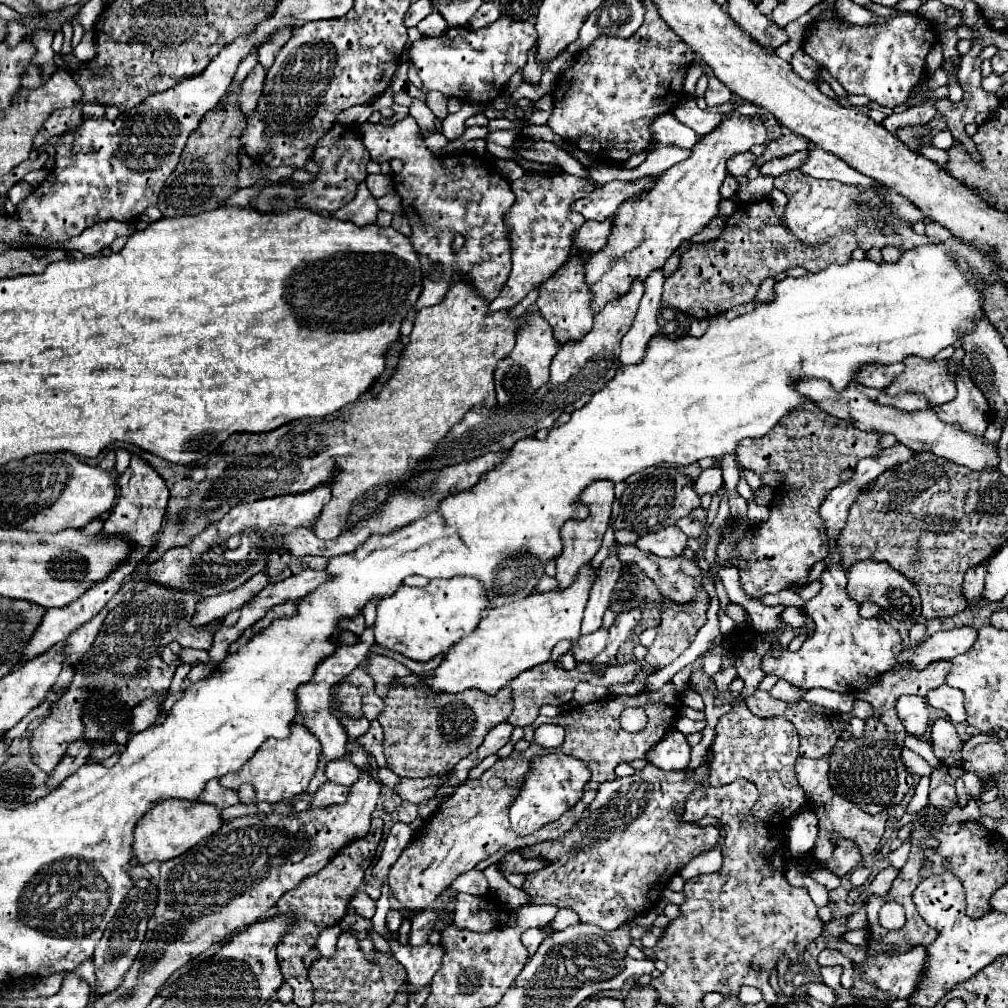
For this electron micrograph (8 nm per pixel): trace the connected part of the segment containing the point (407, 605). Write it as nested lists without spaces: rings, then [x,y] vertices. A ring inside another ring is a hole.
[[[474,577],[432,579],[426,587],[402,585],[398,593],[376,603],[378,617],[374,623],[374,643],[412,661],[426,663],[448,651],[456,641],[460,641],[460,637],[472,633],[486,605],[486,593]]]

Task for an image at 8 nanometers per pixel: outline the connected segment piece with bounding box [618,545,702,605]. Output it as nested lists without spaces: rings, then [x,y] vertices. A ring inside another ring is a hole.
[[[618,545],[618,551],[622,563],[632,563],[642,569],[656,583],[660,593],[678,605],[690,603],[702,587],[702,569],[696,561],[684,557],[660,559],[658,555],[640,551],[634,545]]]

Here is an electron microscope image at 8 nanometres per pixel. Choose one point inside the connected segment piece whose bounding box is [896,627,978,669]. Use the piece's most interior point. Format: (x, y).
(945, 645)

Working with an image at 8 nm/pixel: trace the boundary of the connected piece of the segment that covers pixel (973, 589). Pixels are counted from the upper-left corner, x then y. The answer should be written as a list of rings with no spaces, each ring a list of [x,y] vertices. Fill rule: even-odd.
[[[982,563],[968,569],[964,575],[962,592],[968,602],[976,603],[985,585],[987,563]]]

